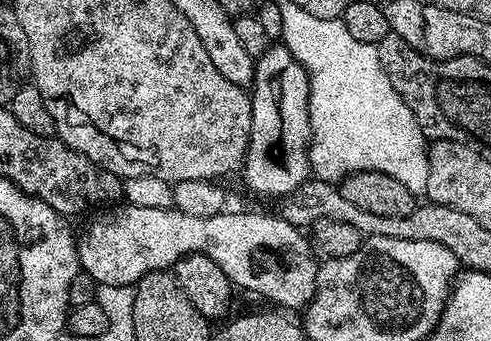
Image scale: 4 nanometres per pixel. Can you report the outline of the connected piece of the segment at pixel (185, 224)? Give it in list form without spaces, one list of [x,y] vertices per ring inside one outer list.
[[[129,205],[111,206],[109,209],[103,210],[103,215],[95,214],[90,224],[81,232],[77,232],[78,240],[78,265],[81,270],[87,271],[91,277],[101,286],[108,285],[124,285],[125,287],[137,284],[138,280],[143,279],[149,271],[165,271],[173,268],[176,261],[180,261],[185,255],[207,255],[212,257],[212,261],[216,261],[216,265],[220,265],[220,269],[224,269],[224,273],[230,278],[231,284],[235,288],[243,287],[246,291],[255,291],[262,299],[267,299],[267,304],[273,305],[278,309],[290,309],[286,307],[305,308],[309,303],[314,290],[316,289],[316,281],[318,280],[318,263],[316,262],[316,252],[312,246],[311,240],[299,228],[293,227],[288,221],[284,221],[281,214],[265,215],[262,211],[233,211],[227,209],[220,215],[212,217],[192,217],[192,213],[184,213],[183,211],[175,211],[173,207],[165,207],[164,209],[140,209],[139,207],[131,207]]]

